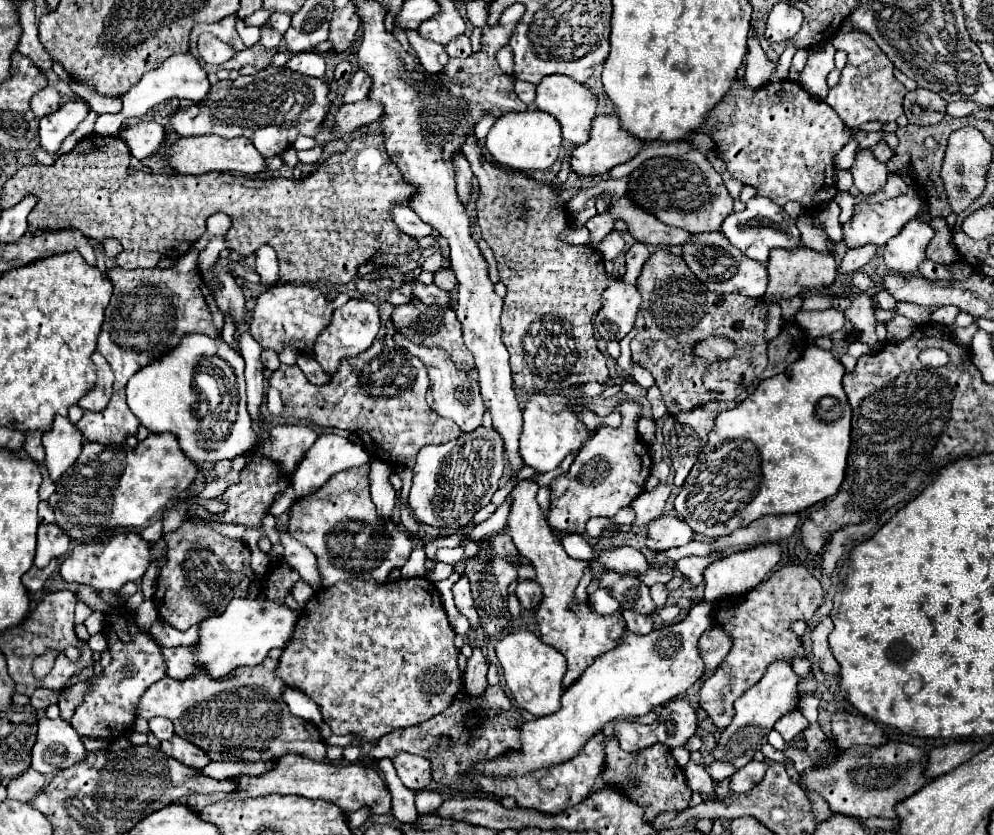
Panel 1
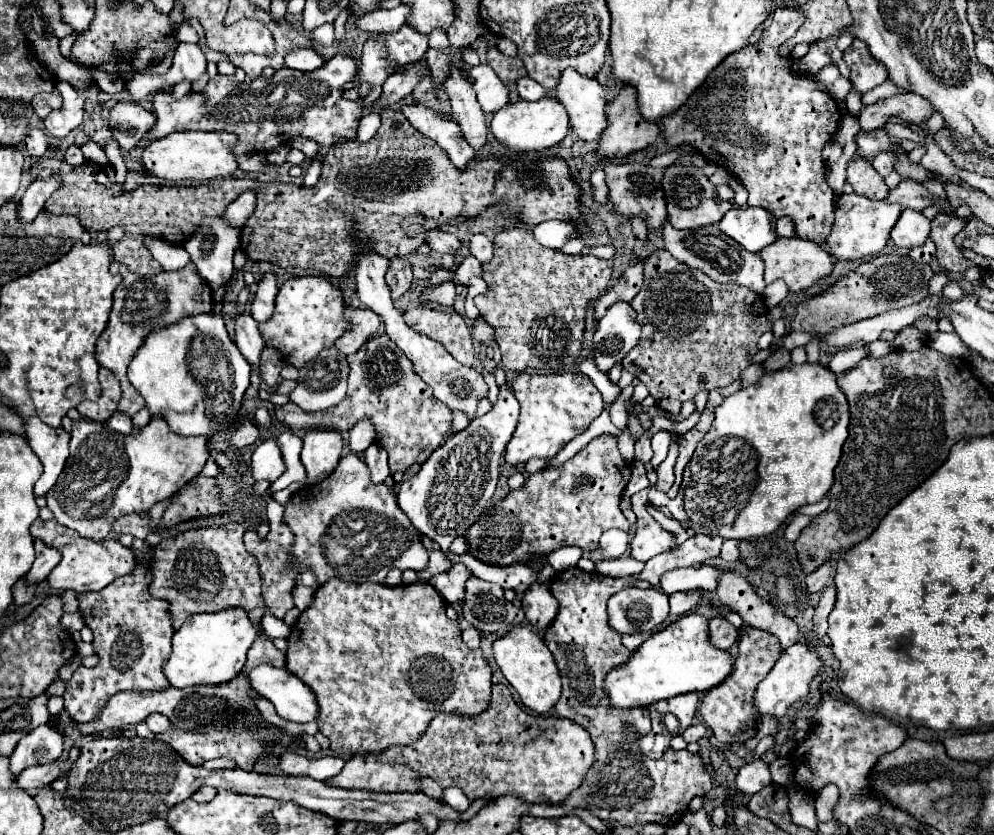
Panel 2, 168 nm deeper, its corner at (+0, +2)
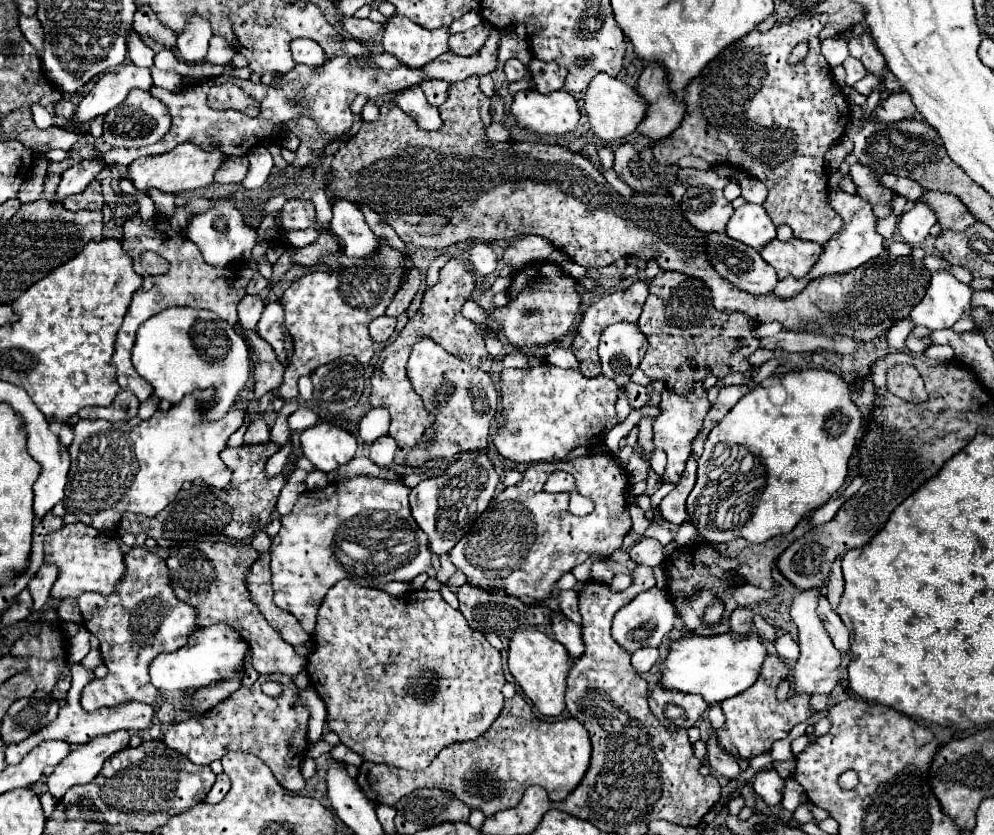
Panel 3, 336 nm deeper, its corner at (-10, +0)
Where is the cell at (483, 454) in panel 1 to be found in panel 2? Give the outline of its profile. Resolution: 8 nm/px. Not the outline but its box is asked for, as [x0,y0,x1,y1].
[397,367,519,551]

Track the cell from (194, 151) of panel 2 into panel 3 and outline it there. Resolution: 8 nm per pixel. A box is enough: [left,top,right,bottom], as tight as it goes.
[129,143,223,193]

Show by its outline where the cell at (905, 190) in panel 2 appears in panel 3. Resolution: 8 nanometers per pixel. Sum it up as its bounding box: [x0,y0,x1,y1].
[923,191,973,231]

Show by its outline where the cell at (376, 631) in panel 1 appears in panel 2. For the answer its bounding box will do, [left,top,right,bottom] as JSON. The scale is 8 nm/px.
[287,577,491,755]

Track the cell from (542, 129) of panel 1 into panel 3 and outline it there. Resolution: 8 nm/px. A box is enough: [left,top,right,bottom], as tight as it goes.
[513,89,579,135]

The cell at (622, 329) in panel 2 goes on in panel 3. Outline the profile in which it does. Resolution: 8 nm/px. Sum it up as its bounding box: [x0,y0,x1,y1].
[599,323,647,387]

